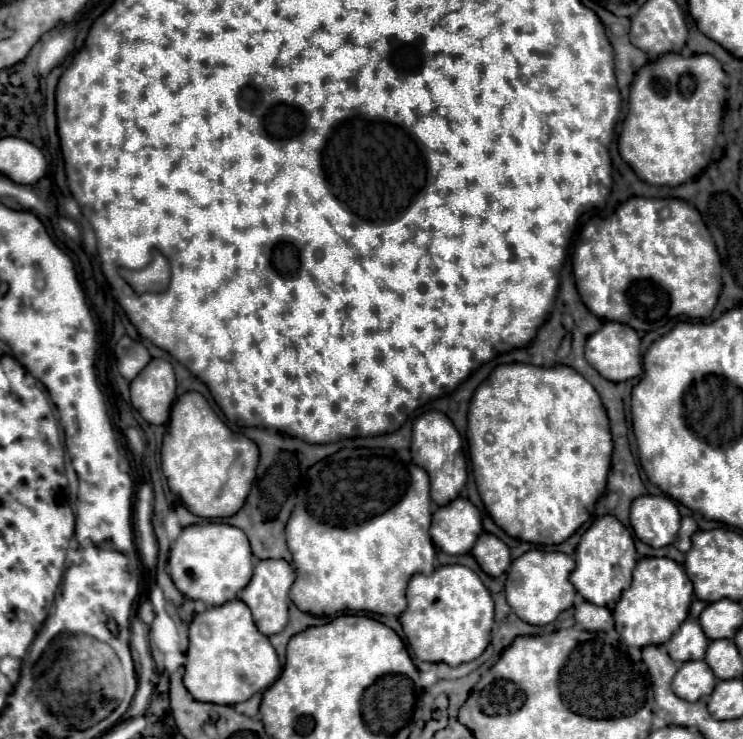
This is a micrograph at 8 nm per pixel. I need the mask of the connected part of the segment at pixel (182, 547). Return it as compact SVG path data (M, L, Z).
M225 523L189 525L171 547L169 575L175 587L189 599L201 599L205 605L227 603L237 597L253 575L249 539L239 527Z

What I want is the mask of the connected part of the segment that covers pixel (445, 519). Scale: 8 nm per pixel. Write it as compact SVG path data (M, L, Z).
M457 497L433 513L429 535L441 551L461 555L471 551L481 531L479 509L467 497Z

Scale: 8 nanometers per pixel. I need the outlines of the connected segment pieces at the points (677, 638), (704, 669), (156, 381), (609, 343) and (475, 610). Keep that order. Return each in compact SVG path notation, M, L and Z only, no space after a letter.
M687 619L683 627L665 643L667 653L675 661L691 661L691 659L703 659L707 651L709 639L703 635L703 629L697 621Z
M703 661L683 663L677 675L673 677L673 691L685 701L699 701L701 697L711 695L715 687L715 675L711 667Z
M151 359L131 381L131 403L147 423L165 425L175 399L175 387L173 365L167 359Z
M607 321L597 333L593 333L587 339L585 359L595 371L599 371L601 377L605 377L609 381L627 381L627 379L639 377L643 373L641 339L639 339L637 331L623 323L615 323L615 321Z
M441 565L431 575L413 575L407 587L407 609L399 621L403 633L421 661L459 665L477 659L489 645L493 625L493 599L479 575L465 565Z

